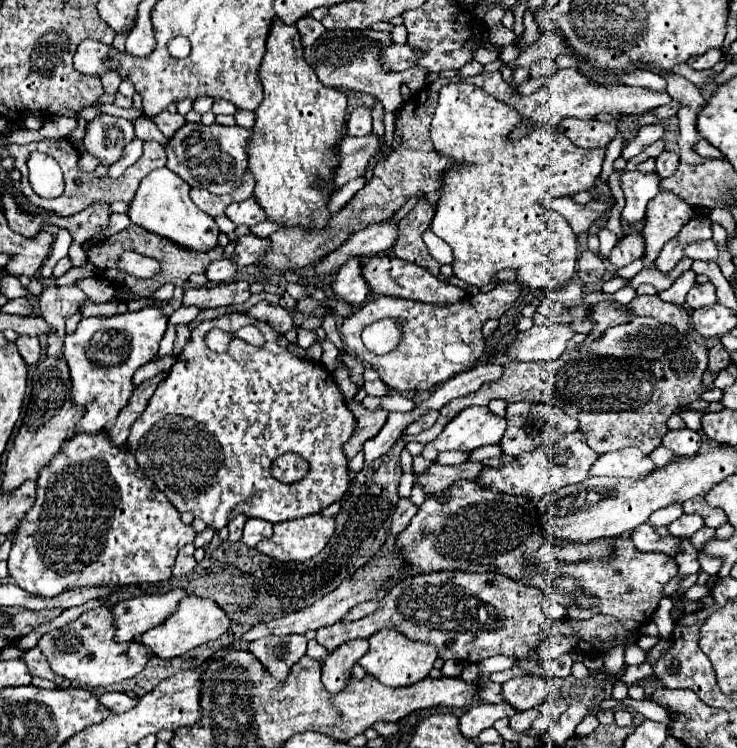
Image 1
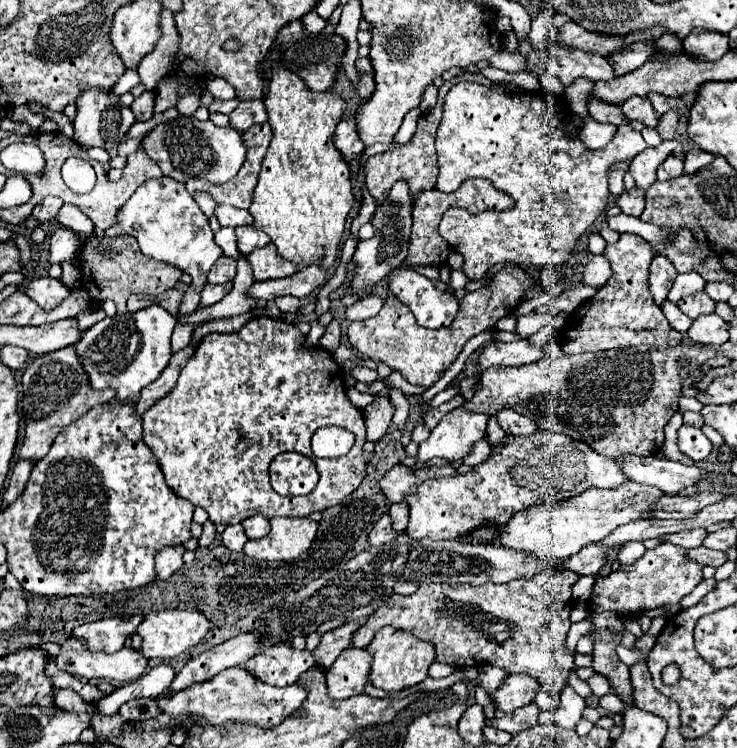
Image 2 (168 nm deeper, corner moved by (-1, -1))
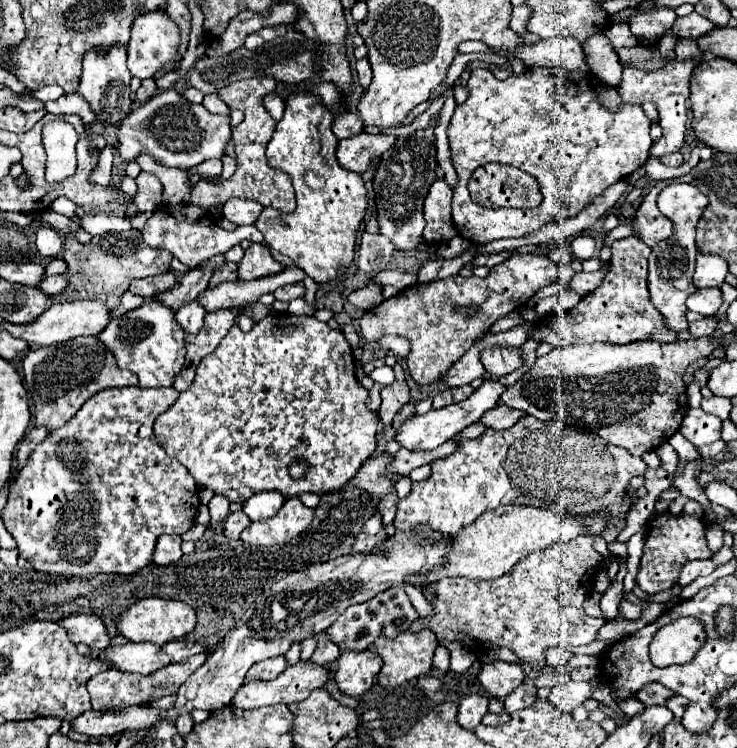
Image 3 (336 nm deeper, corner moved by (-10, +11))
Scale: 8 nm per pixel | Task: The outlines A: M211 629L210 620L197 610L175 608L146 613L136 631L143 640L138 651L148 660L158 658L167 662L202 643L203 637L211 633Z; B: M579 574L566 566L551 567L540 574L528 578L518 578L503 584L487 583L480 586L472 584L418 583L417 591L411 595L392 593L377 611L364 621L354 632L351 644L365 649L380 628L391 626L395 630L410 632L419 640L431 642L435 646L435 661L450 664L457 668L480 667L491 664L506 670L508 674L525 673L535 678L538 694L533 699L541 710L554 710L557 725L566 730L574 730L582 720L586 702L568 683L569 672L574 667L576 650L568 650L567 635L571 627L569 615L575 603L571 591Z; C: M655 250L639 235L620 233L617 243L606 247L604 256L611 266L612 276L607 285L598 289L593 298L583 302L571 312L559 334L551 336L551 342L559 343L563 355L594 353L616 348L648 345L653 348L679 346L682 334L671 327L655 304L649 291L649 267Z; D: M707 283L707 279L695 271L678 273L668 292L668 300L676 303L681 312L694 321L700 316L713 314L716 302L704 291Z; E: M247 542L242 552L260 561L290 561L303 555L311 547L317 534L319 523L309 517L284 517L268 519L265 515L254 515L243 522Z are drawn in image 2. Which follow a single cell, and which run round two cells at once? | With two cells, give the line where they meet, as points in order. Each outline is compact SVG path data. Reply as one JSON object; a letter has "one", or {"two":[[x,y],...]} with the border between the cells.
{"A":"one","B":{"two":[[568,683],[560,690],[559,702],[555,710]]},"C":"one","D":{"two":[[703,291],[695,291],[675,302]]},"E":{"two":[[270,519],[269,530],[264,536],[247,539]]}}

